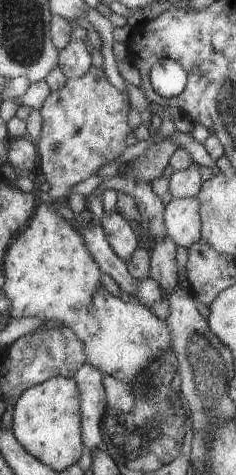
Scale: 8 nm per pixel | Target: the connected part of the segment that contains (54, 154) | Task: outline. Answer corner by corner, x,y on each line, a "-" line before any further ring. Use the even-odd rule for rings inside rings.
91,67
81,77
69,78
65,80
63,87
55,91
50,91
38,109
41,117
40,137
36,144
39,155
39,169
45,175
45,181
49,184
47,191
51,201
60,197
67,199
73,192
71,186
87,179
90,175
96,175
97,170
105,163
115,163
115,159
123,153
125,149
125,137
129,133
127,127
127,95
117,91
103,75
103,71

